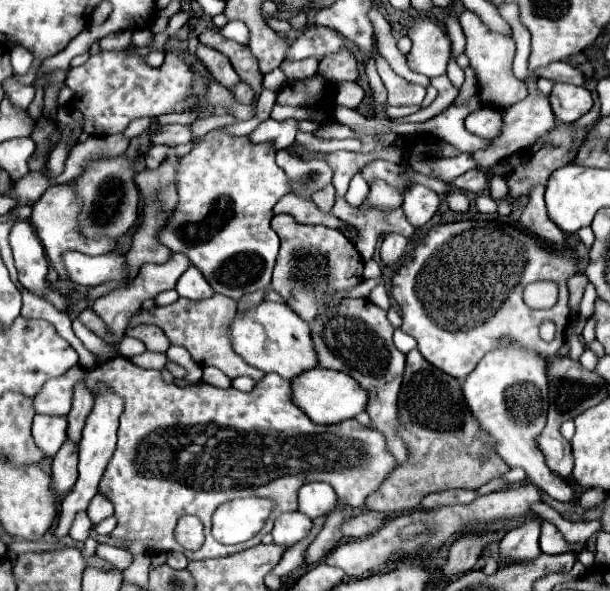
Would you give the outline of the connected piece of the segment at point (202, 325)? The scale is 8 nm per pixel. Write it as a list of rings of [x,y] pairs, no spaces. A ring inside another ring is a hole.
[[[214,294],[212,298],[206,300],[188,300],[188,298],[178,298],[174,304],[168,306],[154,306],[150,312],[140,312],[136,318],[140,318],[140,322],[150,322],[156,324],[158,328],[162,328],[162,332],[168,336],[170,344],[178,344],[184,346],[192,360],[198,366],[214,366],[220,368],[228,378],[238,378],[238,376],[250,376],[252,380],[262,380],[264,372],[246,364],[238,354],[234,354],[232,346],[230,346],[230,338],[226,334],[226,328],[230,324],[230,320],[234,318],[236,312],[236,300],[230,300],[228,296],[222,294]]]

